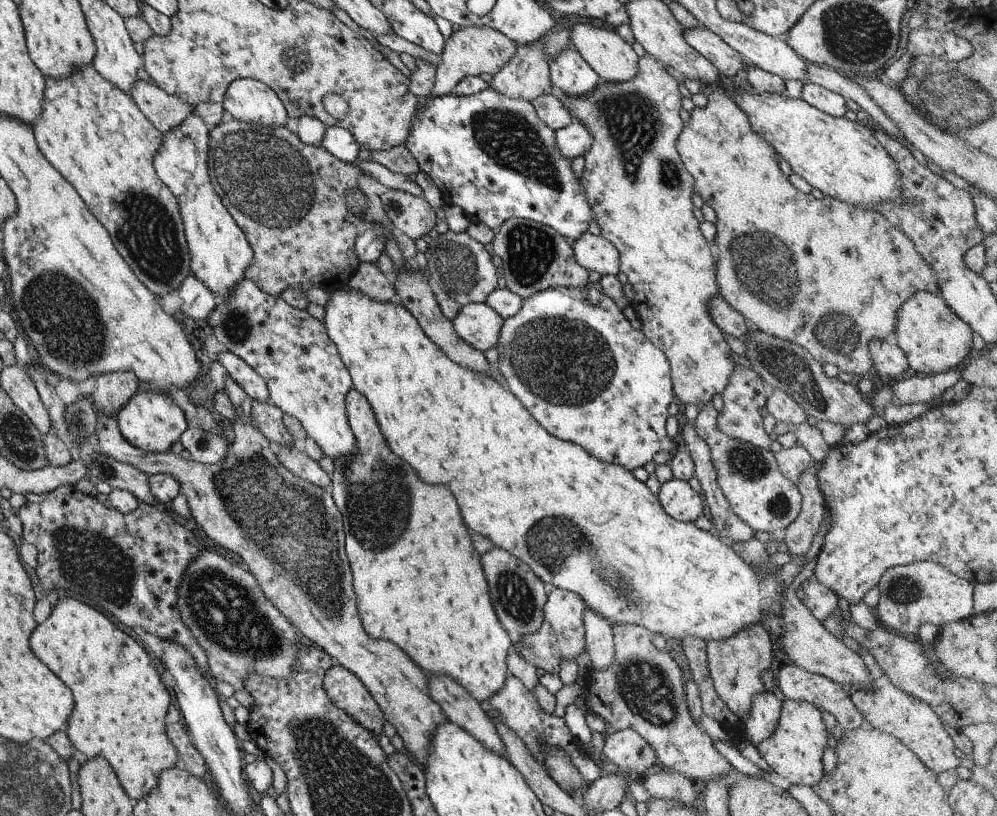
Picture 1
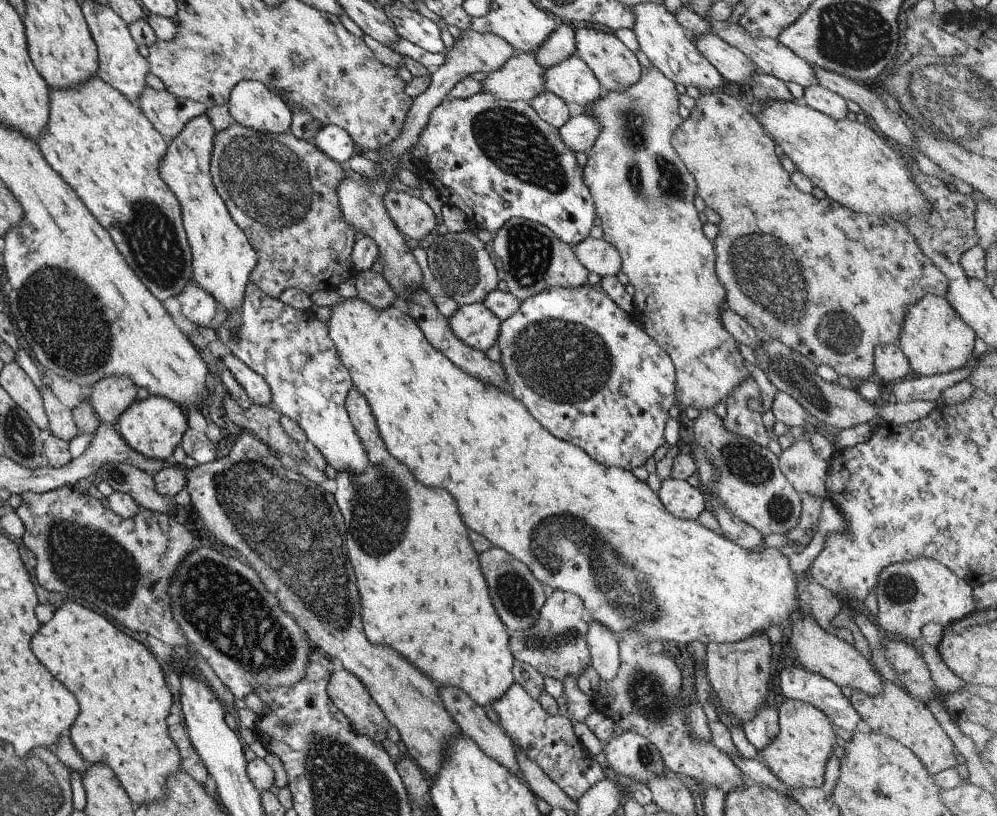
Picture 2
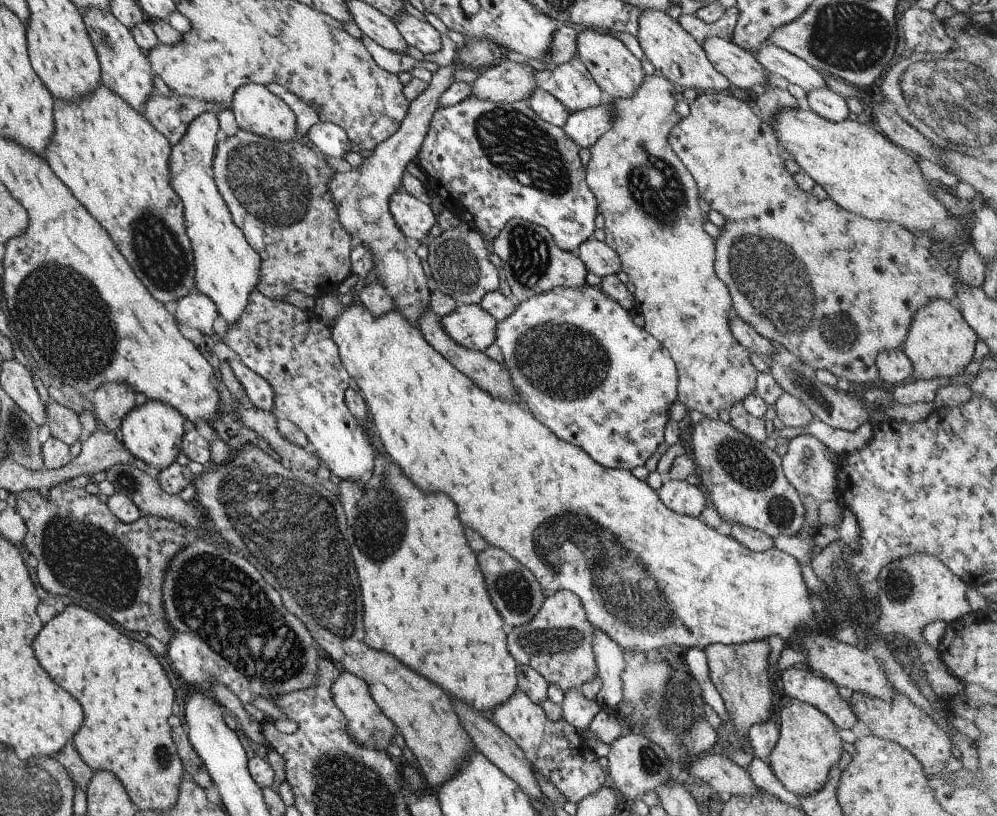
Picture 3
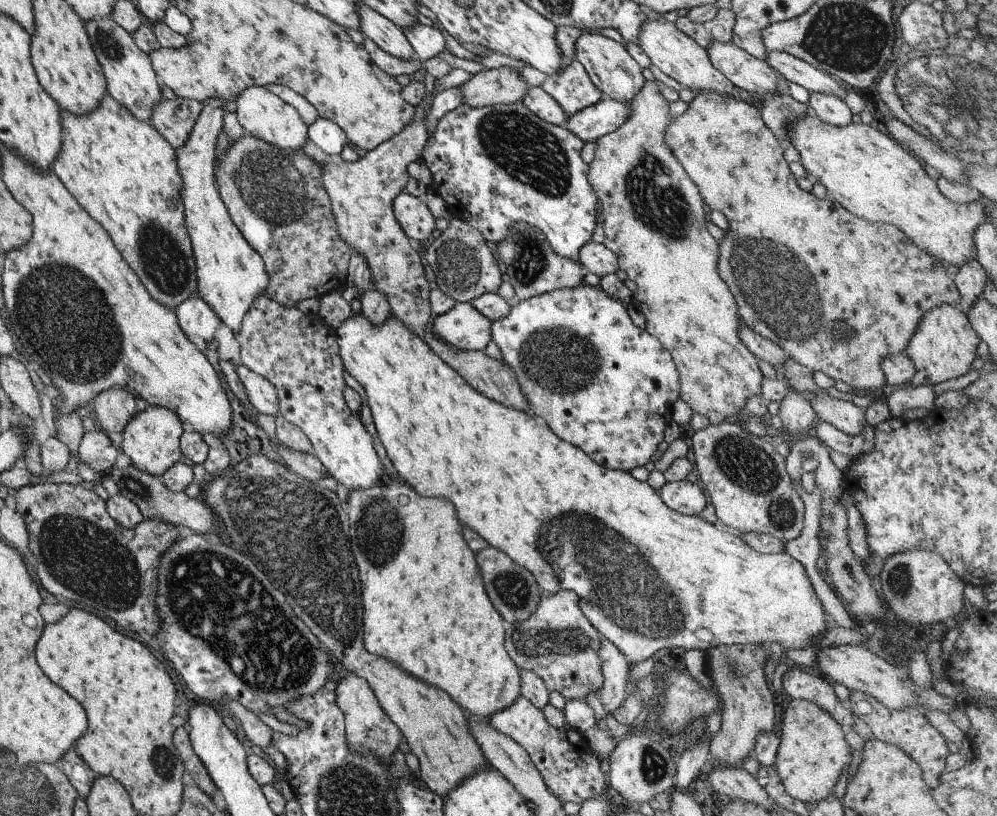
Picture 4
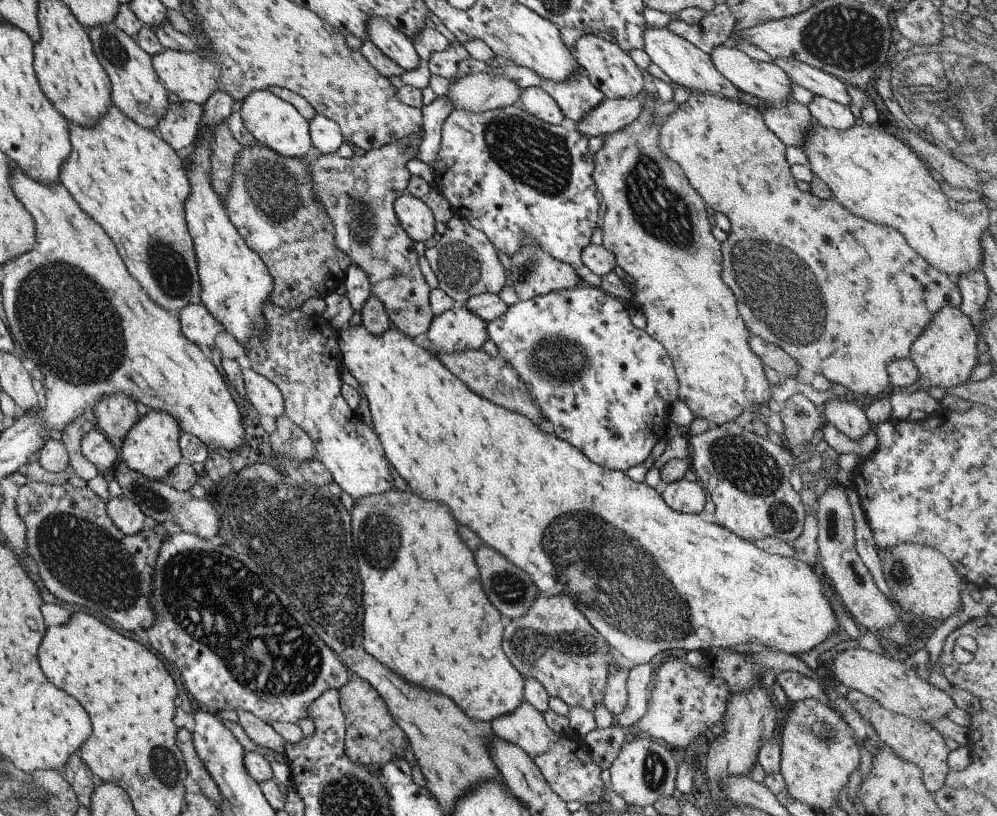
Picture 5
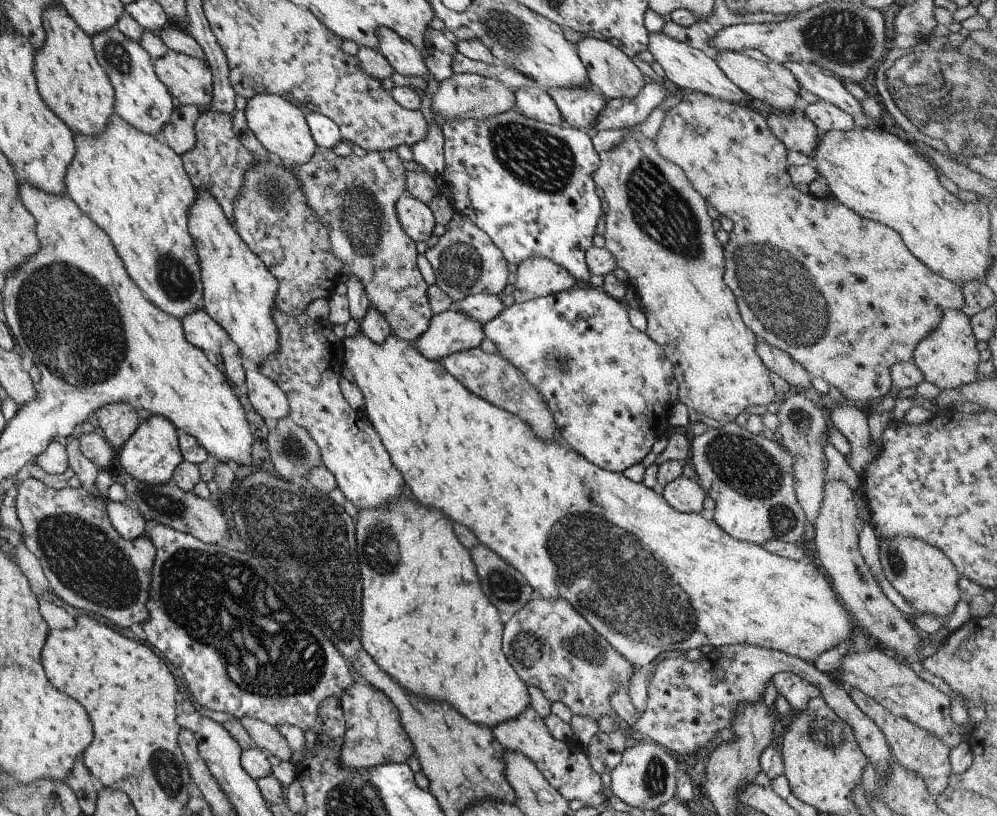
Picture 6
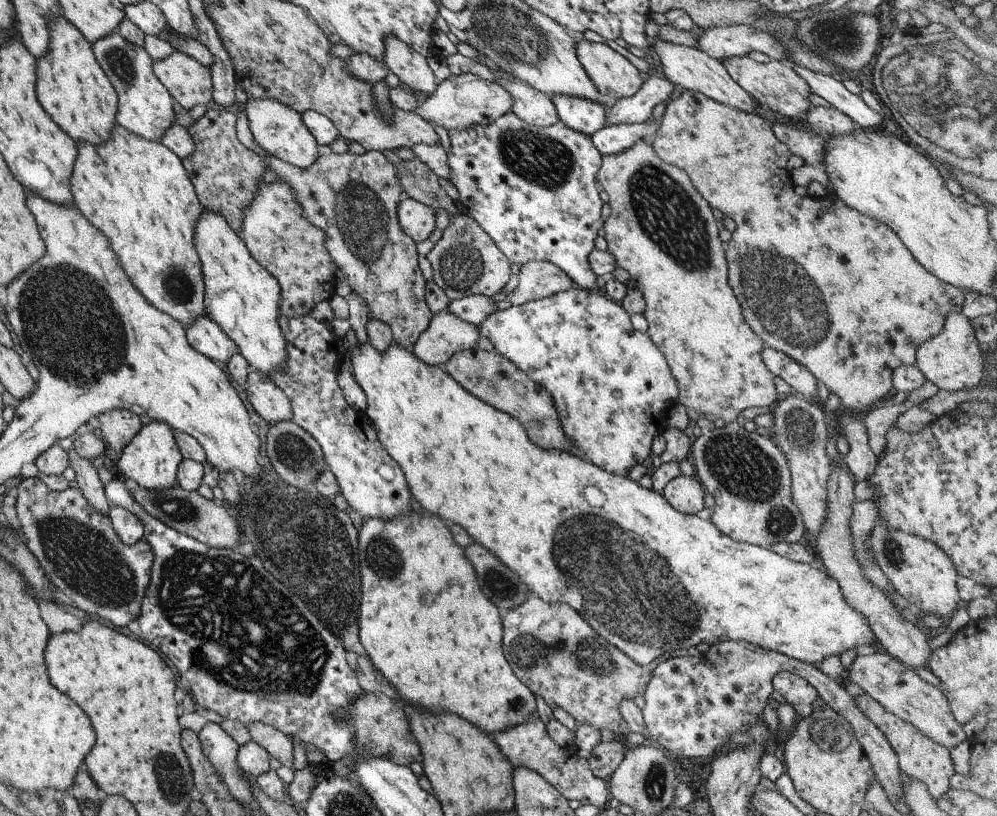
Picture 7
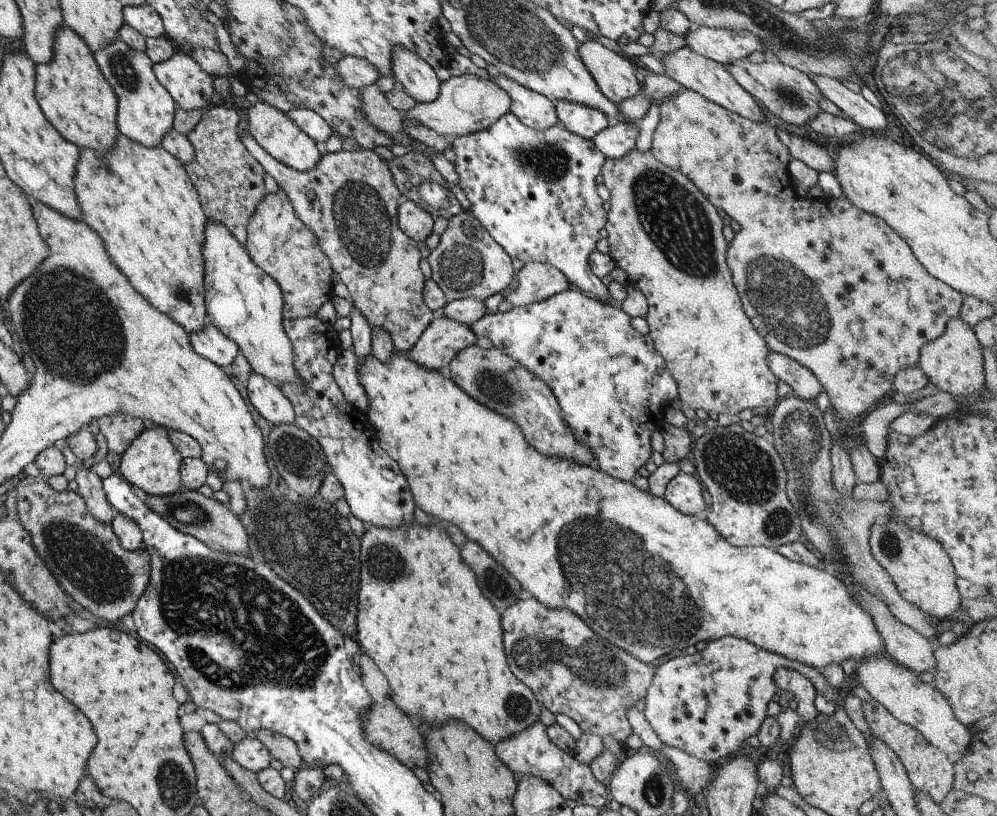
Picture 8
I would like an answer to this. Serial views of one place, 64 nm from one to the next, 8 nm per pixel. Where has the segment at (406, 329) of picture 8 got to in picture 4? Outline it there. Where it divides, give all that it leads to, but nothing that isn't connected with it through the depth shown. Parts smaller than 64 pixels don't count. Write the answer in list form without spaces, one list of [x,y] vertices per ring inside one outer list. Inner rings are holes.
[[[433,88],[428,98],[421,98],[417,106],[413,106],[415,114],[411,122],[389,140],[367,151],[362,158],[359,157],[355,162],[321,163],[319,178],[329,198],[339,238],[367,262],[372,278],[370,286],[387,298],[391,318],[399,320],[409,332],[419,336],[423,335],[425,324],[433,317],[429,303],[429,276],[423,259],[417,255],[413,243],[397,224],[392,202],[404,190],[407,182],[405,167],[409,162],[420,159],[421,150],[428,138],[427,128],[423,124],[423,112],[431,106],[437,93],[437,89]]]

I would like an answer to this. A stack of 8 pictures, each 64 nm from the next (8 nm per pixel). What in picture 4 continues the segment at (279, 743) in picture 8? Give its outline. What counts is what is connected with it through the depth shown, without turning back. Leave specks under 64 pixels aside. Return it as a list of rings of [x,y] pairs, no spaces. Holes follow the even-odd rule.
[[[223,698],[220,704],[227,705],[231,716],[239,720],[246,739],[257,752],[265,746],[271,745],[272,730],[263,724],[255,714],[243,708],[237,700],[225,700]]]

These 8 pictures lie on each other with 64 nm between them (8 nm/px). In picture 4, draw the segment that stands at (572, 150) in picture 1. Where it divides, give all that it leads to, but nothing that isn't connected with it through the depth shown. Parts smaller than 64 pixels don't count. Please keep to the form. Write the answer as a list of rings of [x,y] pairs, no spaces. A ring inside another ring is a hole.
[[[605,99],[571,114],[565,130],[577,136],[583,144],[591,144],[607,133],[613,132],[629,116],[629,104]]]

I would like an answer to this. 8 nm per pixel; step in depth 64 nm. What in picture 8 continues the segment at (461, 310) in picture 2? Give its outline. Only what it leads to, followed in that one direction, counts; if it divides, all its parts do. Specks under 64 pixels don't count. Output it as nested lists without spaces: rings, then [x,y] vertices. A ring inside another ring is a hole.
[[[437,313],[408,350],[407,358],[427,370],[445,371],[455,353],[475,345],[475,341],[476,336],[467,324]]]

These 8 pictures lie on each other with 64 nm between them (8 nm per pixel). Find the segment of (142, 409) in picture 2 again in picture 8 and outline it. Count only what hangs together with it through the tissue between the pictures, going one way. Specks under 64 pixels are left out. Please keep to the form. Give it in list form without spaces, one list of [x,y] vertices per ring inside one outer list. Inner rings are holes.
[[[163,426],[141,430],[118,458],[117,472],[130,485],[136,486],[150,496],[167,496],[182,489],[179,476],[182,456],[169,442],[167,431]]]

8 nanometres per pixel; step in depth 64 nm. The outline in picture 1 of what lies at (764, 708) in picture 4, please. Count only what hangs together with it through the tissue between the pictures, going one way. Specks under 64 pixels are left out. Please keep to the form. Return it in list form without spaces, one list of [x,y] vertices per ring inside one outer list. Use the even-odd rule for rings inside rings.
[[[763,623],[751,624],[737,634],[723,638],[723,640],[706,641],[707,670],[712,680],[717,696],[727,708],[737,714],[748,712],[751,708],[751,698],[759,692],[764,692],[761,682],[761,672],[769,668],[775,657],[774,639]]]

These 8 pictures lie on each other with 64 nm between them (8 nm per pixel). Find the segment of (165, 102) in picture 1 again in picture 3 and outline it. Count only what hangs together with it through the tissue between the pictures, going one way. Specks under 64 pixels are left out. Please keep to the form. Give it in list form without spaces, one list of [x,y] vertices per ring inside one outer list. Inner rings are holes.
[[[153,91],[143,104],[143,115],[145,120],[162,134],[170,145],[173,145],[179,142],[189,122],[199,114],[203,114],[205,106],[207,106],[205,102],[189,97],[182,97],[175,93],[164,96]]]

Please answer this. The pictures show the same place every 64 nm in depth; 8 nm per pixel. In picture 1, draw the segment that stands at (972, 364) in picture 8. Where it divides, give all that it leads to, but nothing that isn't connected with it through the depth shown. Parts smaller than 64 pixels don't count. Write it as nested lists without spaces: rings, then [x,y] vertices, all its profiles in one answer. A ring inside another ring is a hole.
[[[915,292],[907,298],[899,310],[891,339],[903,351],[909,368],[926,376],[955,368],[973,353],[972,330],[936,293]]]

